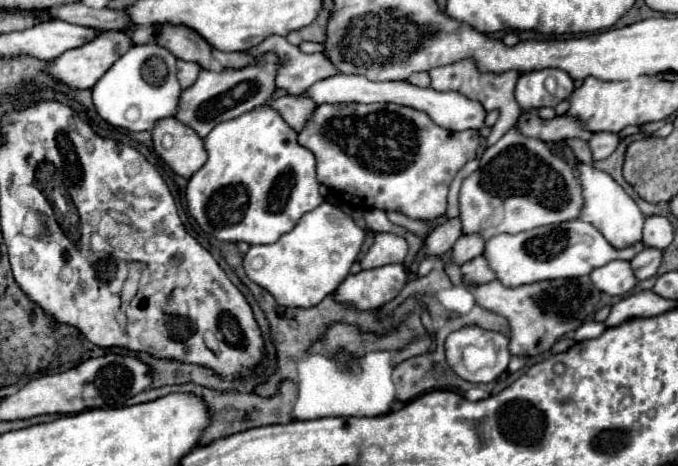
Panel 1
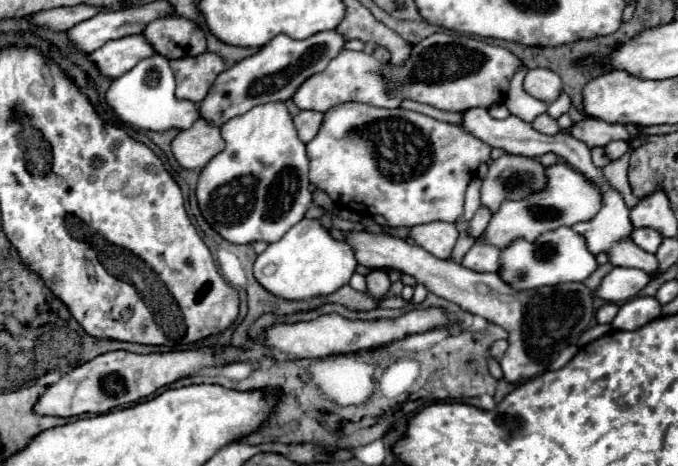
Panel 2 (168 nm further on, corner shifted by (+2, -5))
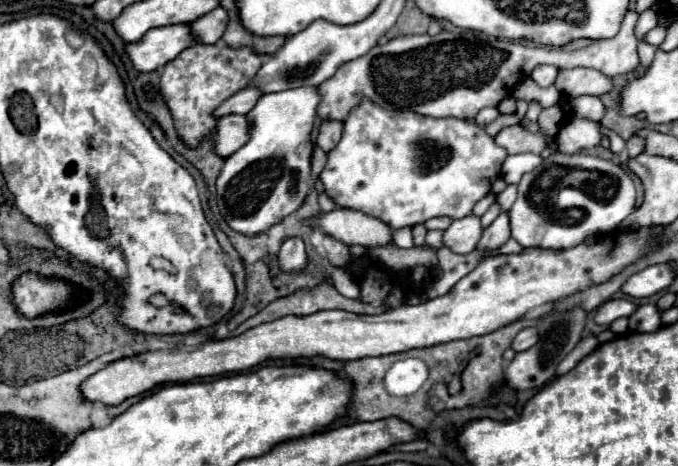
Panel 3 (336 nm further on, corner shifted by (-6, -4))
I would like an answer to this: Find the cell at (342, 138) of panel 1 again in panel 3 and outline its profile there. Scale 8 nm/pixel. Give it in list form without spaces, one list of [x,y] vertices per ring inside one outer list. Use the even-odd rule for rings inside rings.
[[[362,100],[356,108],[352,108],[352,112],[348,114],[348,120],[344,120],[344,132],[340,142],[328,152],[328,162],[320,174],[320,180],[326,188],[326,194],[340,206],[344,208],[352,208],[352,210],[360,210],[368,216],[380,218],[384,224],[388,224],[390,228],[412,228],[416,224],[426,222],[428,218],[440,218],[440,216],[448,216],[452,220],[456,218],[464,218],[472,214],[474,204],[492,188],[492,182],[500,176],[500,166],[504,162],[504,158],[508,156],[508,152],[504,148],[500,148],[494,138],[490,138],[480,126],[468,122],[468,120],[456,120],[456,118],[430,118],[430,116],[422,116],[418,112],[396,112],[396,110],[386,110],[380,108],[376,102],[372,100]]]

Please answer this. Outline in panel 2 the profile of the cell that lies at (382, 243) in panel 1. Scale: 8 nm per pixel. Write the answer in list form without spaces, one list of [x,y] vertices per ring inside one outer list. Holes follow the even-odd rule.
[[[350,231],[346,235],[346,243],[354,249],[360,265],[370,269],[398,269],[400,273],[408,273],[438,297],[448,299],[460,305],[464,311],[504,327],[510,335],[510,347],[500,359],[500,367],[508,383],[528,381],[548,371],[548,365],[560,355],[562,349],[578,343],[578,337],[584,333],[584,329],[588,329],[594,317],[592,293],[584,283],[564,283],[558,289],[538,287],[516,291],[504,283],[498,273],[476,273],[464,269],[460,263],[438,259],[422,247],[410,245],[398,237],[370,231]]]

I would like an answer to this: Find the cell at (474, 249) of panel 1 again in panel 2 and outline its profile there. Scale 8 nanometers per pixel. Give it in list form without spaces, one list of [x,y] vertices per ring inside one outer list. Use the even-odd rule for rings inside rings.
[[[554,163],[544,169],[546,185],[542,191],[528,193],[526,197],[512,201],[504,199],[500,209],[494,213],[490,225],[484,231],[484,239],[498,249],[506,249],[516,239],[536,241],[548,231],[558,227],[572,227],[582,221],[590,221],[602,207],[602,191],[580,171],[572,169],[568,163]]]

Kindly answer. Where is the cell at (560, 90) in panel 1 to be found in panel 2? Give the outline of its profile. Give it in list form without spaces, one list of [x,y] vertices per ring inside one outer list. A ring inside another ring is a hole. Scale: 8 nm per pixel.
[[[536,67],[536,69],[528,69],[526,79],[524,79],[524,89],[542,101],[556,101],[560,91],[562,91],[562,81],[560,77],[544,67]]]

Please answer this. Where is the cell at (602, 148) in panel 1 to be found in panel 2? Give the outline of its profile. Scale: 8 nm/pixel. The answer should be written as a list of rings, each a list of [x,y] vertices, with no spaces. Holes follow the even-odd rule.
[[[612,141],[612,143],[608,143],[604,149],[606,149],[606,155],[608,155],[610,159],[620,159],[624,153],[630,151],[630,145],[628,145],[626,141]]]

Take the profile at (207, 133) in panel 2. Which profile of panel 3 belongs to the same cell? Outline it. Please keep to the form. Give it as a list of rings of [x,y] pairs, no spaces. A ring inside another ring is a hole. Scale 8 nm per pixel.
[[[238,114],[222,116],[216,122],[216,132],[212,134],[214,152],[220,158],[228,158],[230,154],[234,154],[248,140],[246,130],[248,130],[246,116],[238,116]]]

